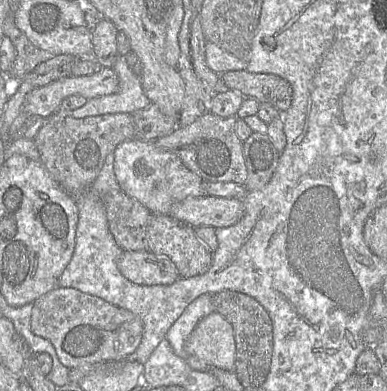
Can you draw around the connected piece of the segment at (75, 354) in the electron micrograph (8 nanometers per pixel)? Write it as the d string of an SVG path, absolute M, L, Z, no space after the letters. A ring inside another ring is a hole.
M63 287L33 302L30 327L34 334L53 344L59 360L68 368L127 359L137 350L143 334L142 320L129 310L77 289Z

